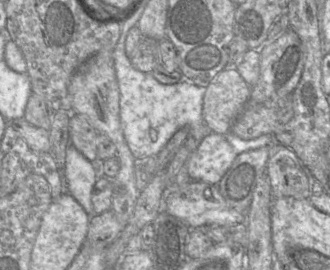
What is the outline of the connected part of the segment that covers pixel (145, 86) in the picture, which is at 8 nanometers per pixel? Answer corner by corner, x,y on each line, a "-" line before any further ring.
128,31
121,34
113,49
113,60
119,87
119,116
125,140
135,159
155,157
181,128
188,128
189,135
201,141
211,131
203,120
205,88
185,81
162,84
151,73
135,69
125,52

